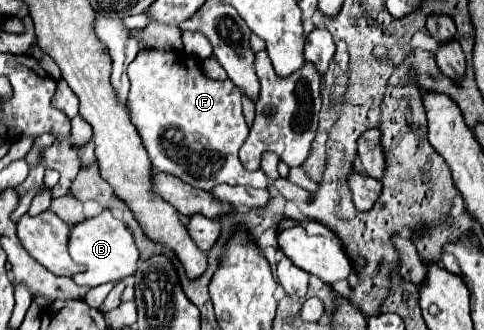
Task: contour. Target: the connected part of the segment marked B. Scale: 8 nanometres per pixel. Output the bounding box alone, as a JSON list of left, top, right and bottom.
[67,209,139,287]

